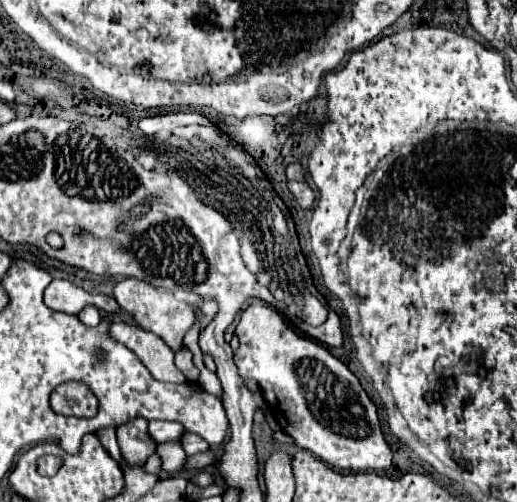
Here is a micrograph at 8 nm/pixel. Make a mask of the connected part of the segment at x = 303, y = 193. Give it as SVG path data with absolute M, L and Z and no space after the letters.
M292 181L292 183L288 183L288 187L290 187L294 199L298 201L298 205L300 205L302 209L310 209L310 207L314 205L316 195L314 195L314 191L310 189L308 183L296 183L296 181Z

